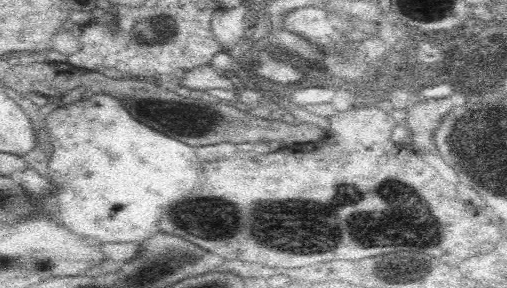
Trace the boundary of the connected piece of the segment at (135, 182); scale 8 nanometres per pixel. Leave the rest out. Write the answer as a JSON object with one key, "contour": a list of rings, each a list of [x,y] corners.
{"contour":[[[89,93],[76,104],[60,106],[48,116],[46,128],[54,146],[48,178],[54,184],[54,196],[58,198],[62,224],[68,226],[74,234],[92,236],[105,243],[139,244],[156,228],[164,208],[184,198],[194,188],[198,180],[199,156],[195,147],[157,130],[154,132],[118,106],[120,102],[116,98]]]}

